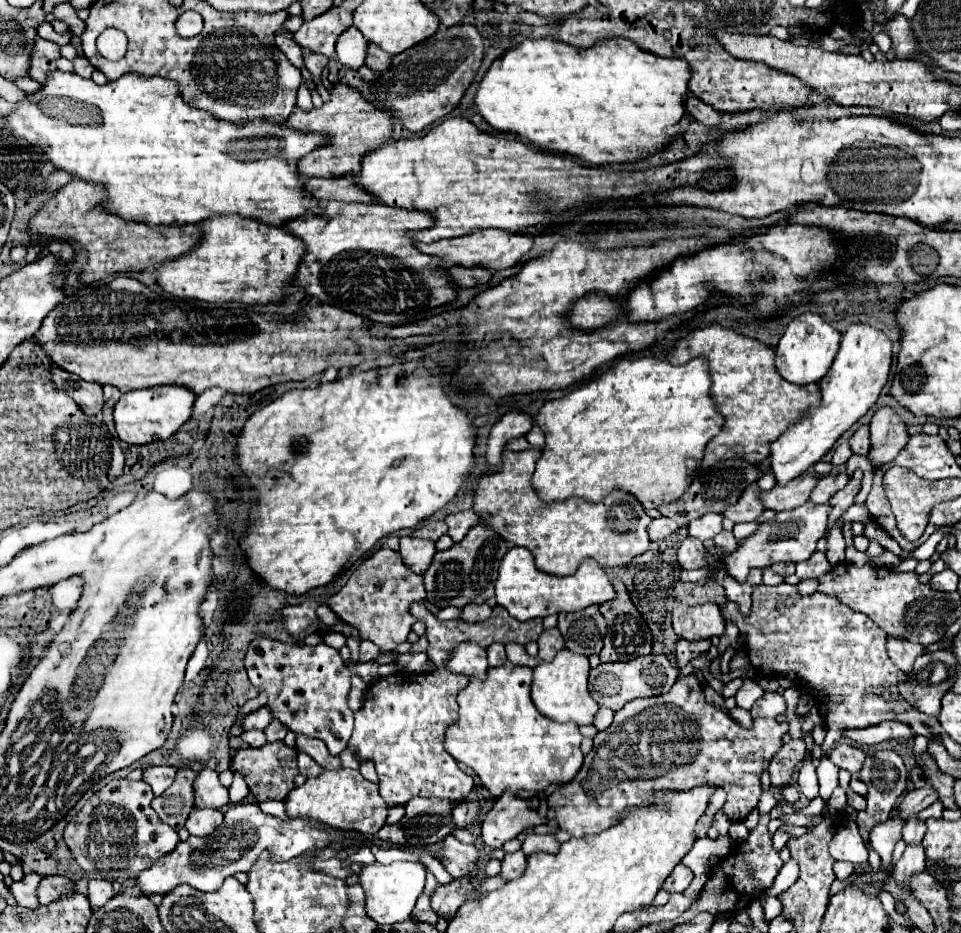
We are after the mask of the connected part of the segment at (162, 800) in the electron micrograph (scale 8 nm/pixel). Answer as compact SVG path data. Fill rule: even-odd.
M180 768L176 772L174 784L164 790L162 796L152 800L152 808L160 816L162 822L172 826L174 830L180 830L186 824L188 814L194 808L194 780L196 770L192 768Z

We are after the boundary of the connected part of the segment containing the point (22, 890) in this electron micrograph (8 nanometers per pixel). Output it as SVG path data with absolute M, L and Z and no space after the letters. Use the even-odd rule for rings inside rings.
M30 874L30 878L24 878L20 882L12 882L10 886L10 892L12 896L16 898L16 904L18 906L24 906L24 908L36 908L36 886L40 882L42 876L38 874Z

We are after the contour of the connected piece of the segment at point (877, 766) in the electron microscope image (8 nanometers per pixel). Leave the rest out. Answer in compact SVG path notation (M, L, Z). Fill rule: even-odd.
M876 752L866 758L858 776L868 786L866 812L876 814L882 822L888 820L892 808L906 790L908 772L902 758L896 752Z

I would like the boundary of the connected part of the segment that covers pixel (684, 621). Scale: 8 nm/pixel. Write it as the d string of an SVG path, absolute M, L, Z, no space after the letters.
M678 602L672 610L672 626L674 632L684 640L702 640L724 634L724 618L720 608L712 602L698 606Z

